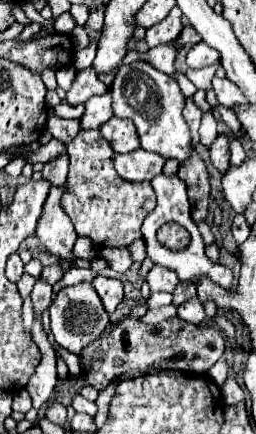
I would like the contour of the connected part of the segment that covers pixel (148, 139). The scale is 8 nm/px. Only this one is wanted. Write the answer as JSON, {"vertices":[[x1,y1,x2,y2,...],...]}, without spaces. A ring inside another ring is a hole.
{"vertices":[[144,60,130,62,122,66,114,76,112,98,114,116,134,122,144,150,158,152,164,158,176,158,178,162,184,162,190,156,190,132,186,120,182,120,184,96,174,76,156,70]]}

